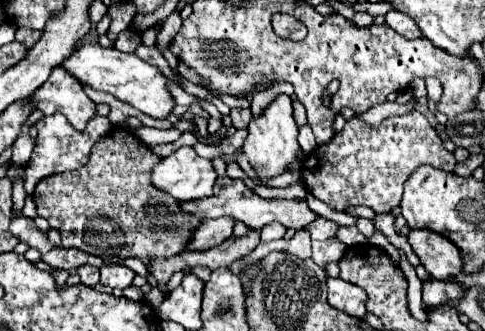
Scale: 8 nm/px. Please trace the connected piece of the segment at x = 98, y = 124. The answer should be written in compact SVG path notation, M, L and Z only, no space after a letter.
M56 113L56 115L40 119L36 123L36 129L38 129L38 137L36 137L36 145L34 145L34 151L32 151L32 161L24 167L26 195L32 195L36 183L42 181L44 177L64 173L64 171L74 171L74 169L86 165L88 163L88 153L92 151L92 145L96 145L96 141L100 141L100 137L106 137L110 133L112 125L106 117L96 115L94 125L88 125L86 131L76 131L72 125L68 125L66 117Z

